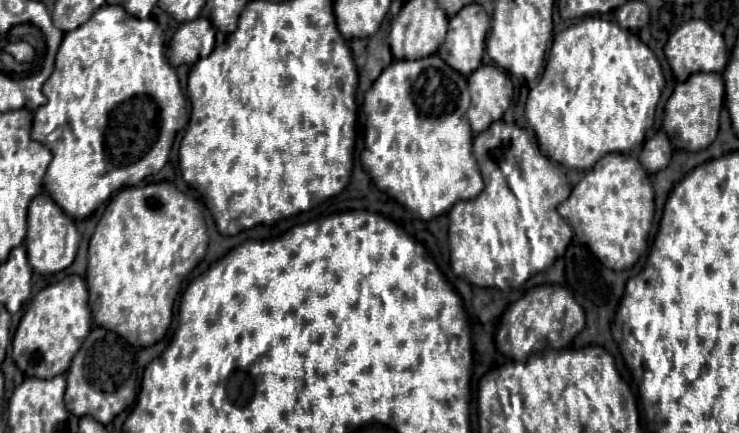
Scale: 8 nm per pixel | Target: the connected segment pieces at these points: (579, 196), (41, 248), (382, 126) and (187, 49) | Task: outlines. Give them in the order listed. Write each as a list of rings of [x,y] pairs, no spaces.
[[[606,154],[574,186],[570,198],[558,212],[574,228],[578,240],[588,244],[592,254],[610,270],[632,268],[647,249],[654,216],[654,190],[640,162],[626,154]]]
[[[38,194],[28,208],[28,234],[24,240],[26,252],[28,252],[28,262],[32,266],[34,272],[38,274],[56,274],[64,268],[68,268],[74,262],[76,250],[78,250],[78,242],[80,242],[80,234],[72,222],[72,218],[68,218],[60,206],[56,206],[56,202],[52,202],[52,198],[48,198],[48,194]]]
[[[438,54],[428,56],[428,58],[420,58],[420,60],[412,60],[412,62],[408,62],[408,60],[396,60],[396,62],[392,62],[392,64],[378,76],[378,80],[372,84],[372,88],[370,88],[370,90],[366,92],[366,96],[364,96],[366,148],[364,148],[364,152],[362,152],[360,158],[362,158],[364,170],[372,176],[376,188],[382,190],[382,192],[386,192],[386,194],[388,194],[390,198],[394,198],[398,204],[402,204],[402,206],[406,206],[408,210],[412,210],[412,212],[414,212],[418,218],[422,218],[422,220],[432,220],[432,218],[436,218],[436,216],[446,214],[458,200],[472,200],[472,198],[476,198],[476,194],[480,194],[480,190],[484,190],[484,182],[482,182],[482,174],[480,174],[480,170],[478,170],[478,162],[476,162],[476,158],[474,158],[474,154],[472,154],[472,138],[474,138],[474,134],[472,134],[472,130],[470,130],[468,116],[466,116],[468,108],[470,108],[470,94],[468,94],[466,78],[464,78],[460,72],[452,70]]]
[[[202,17],[182,24],[167,46],[167,60],[172,66],[180,66],[209,56],[215,47],[216,30],[214,28],[214,43],[212,30],[211,22]]]

